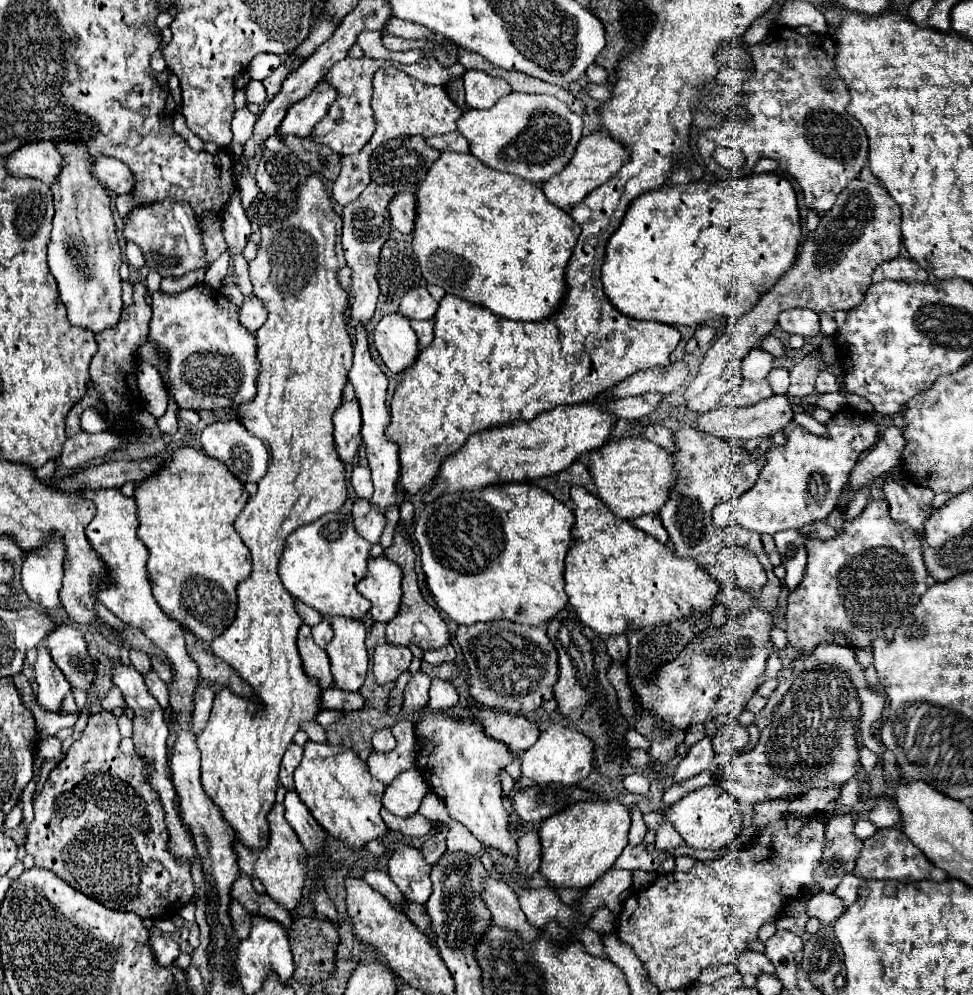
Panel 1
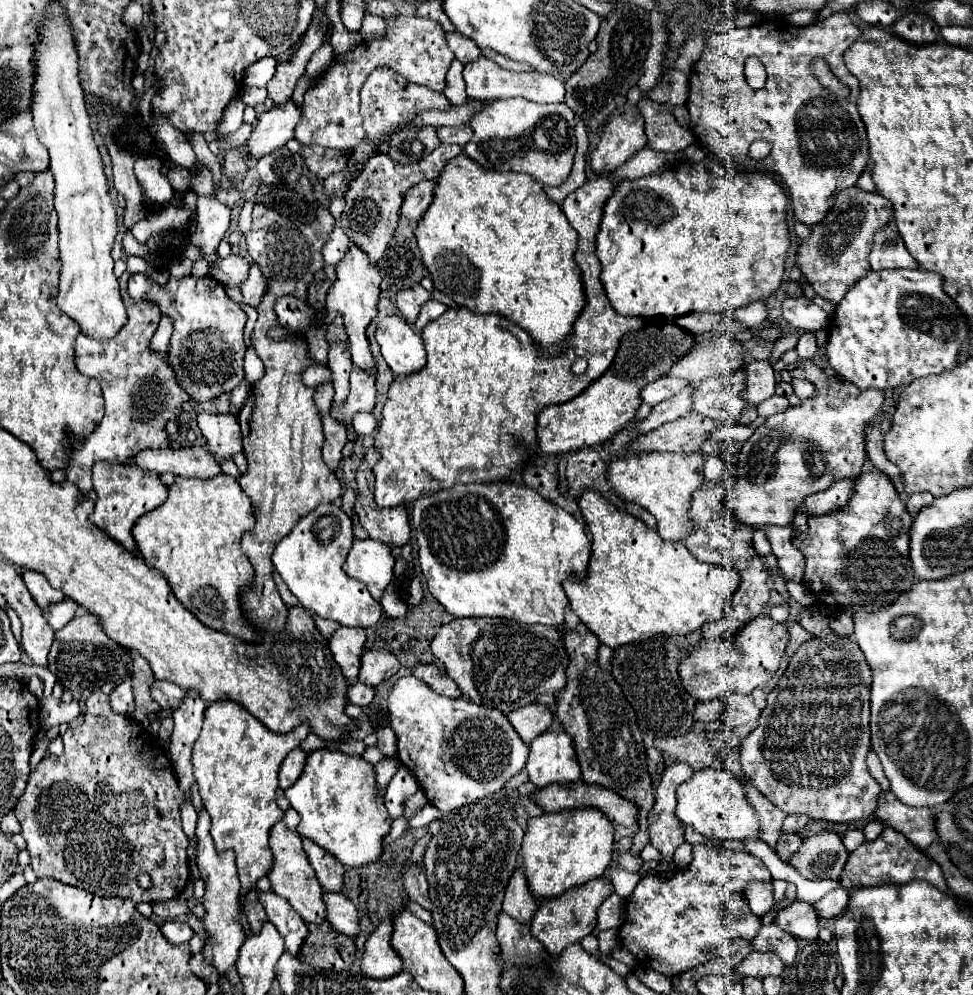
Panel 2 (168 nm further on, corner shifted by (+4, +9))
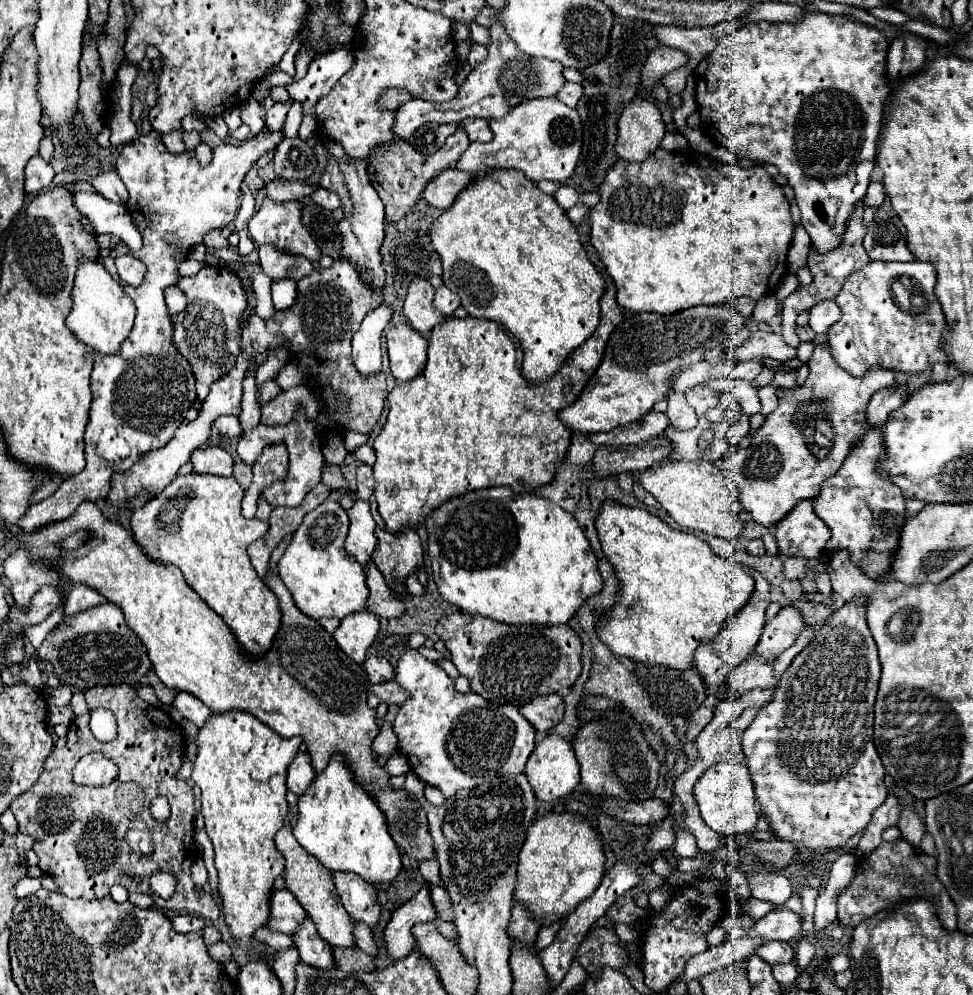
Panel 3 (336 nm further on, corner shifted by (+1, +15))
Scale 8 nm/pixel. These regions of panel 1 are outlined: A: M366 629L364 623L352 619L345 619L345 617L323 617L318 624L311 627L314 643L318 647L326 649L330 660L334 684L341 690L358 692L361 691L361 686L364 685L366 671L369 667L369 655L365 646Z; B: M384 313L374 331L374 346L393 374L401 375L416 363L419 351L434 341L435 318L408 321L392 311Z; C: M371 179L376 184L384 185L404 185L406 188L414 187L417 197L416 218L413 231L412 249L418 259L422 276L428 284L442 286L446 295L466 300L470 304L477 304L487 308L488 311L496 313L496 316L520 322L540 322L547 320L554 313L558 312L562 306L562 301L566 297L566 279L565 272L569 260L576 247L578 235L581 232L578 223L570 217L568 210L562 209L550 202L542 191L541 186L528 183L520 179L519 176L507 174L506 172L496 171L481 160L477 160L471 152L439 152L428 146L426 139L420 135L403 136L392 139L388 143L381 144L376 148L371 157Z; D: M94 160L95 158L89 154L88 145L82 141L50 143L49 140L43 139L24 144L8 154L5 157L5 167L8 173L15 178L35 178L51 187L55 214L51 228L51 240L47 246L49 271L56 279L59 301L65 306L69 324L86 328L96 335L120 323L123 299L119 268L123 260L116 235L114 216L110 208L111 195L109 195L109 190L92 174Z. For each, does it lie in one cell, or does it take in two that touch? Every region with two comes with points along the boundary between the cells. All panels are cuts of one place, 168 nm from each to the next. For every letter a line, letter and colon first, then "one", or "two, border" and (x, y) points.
A: two, border (331, 618), (333, 636), (327, 643), (326, 648)
B: two, border (411, 321), (411, 328), (417, 336), (420, 349)
C: two, border (441, 152), (427, 170), (425, 176), (412, 186)
D: two, border (55, 143), (55, 149), (60, 156), (61, 163), (51, 187)

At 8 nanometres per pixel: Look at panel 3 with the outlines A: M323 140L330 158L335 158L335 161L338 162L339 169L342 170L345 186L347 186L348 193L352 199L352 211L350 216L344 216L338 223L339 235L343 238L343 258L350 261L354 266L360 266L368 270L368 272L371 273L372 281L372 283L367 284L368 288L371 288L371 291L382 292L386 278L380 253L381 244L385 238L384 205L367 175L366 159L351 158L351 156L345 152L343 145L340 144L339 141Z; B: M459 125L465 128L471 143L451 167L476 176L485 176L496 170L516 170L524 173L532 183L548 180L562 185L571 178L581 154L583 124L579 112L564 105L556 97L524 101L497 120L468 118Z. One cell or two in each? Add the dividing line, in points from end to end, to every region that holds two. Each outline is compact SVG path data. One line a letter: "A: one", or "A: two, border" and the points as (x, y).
A: one
B: two, border (490, 120), (489, 125), (493, 134), (491, 139), (486, 142), (471, 142)

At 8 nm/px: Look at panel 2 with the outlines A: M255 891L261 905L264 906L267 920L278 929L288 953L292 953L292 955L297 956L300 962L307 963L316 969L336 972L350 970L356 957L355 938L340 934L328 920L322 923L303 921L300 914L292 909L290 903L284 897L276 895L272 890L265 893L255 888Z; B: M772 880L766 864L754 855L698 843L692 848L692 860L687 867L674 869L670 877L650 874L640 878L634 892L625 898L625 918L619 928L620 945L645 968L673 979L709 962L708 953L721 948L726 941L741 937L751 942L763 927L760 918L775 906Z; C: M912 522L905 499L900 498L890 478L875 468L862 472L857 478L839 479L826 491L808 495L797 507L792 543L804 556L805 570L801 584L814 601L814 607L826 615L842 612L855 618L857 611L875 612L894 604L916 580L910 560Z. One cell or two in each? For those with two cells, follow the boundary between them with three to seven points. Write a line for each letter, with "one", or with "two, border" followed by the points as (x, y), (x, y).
A: two, border (305, 922), (307, 934), (300, 944), (297, 956)
B: two, border (771, 882), (751, 883), (744, 892), (744, 897), (751, 912), (760, 917)
C: two, border (856, 478), (854, 491), (842, 508), (810, 517), (806, 521), (807, 529), (795, 535)

